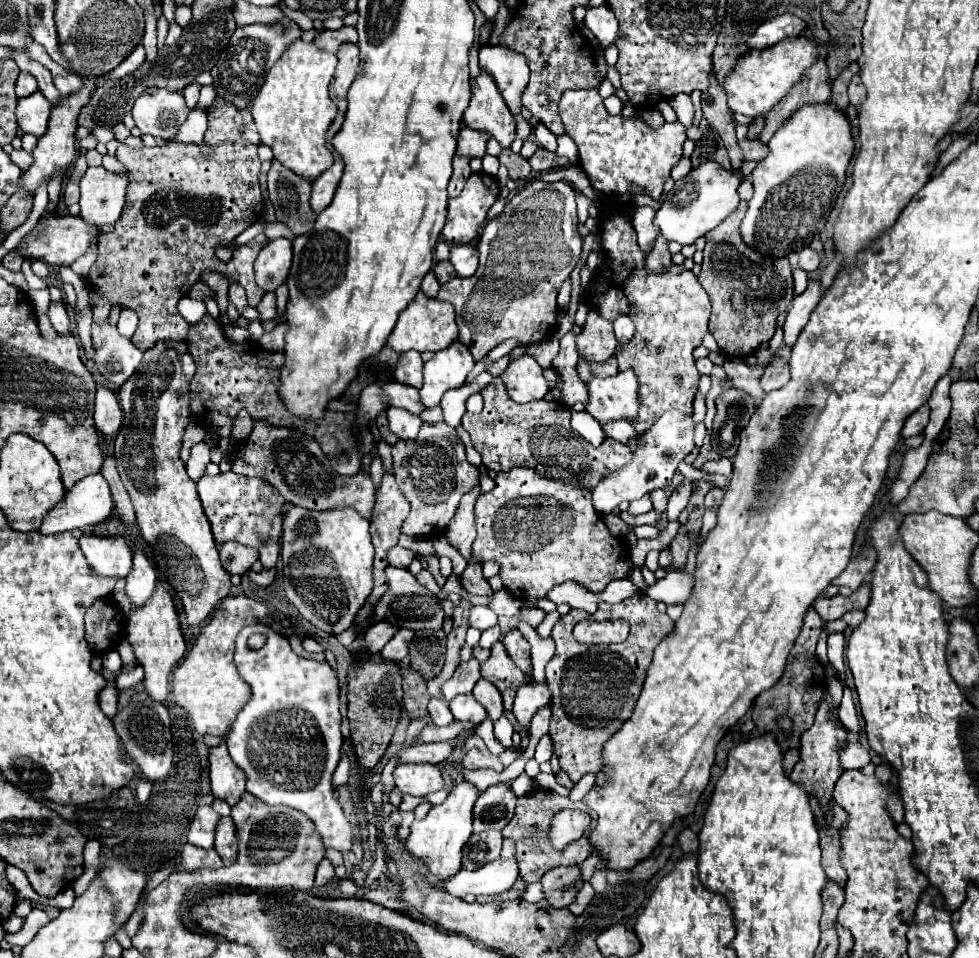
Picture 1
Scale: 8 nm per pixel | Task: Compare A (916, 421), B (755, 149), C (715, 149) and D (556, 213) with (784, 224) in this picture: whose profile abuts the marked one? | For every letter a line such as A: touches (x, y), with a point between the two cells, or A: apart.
A: apart
B: touches (767, 153)
C: apart
D: apart

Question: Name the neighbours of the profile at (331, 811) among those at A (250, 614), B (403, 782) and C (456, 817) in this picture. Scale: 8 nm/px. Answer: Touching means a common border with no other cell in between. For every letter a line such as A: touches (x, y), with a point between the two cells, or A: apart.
A: touches (239, 671)
B: apart
C: apart

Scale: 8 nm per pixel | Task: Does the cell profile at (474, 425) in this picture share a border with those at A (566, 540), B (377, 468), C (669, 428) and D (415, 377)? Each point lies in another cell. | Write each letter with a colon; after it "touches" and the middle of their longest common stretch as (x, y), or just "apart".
A: touches (546, 476)
B: apart
C: touches (613, 471)
D: apart

